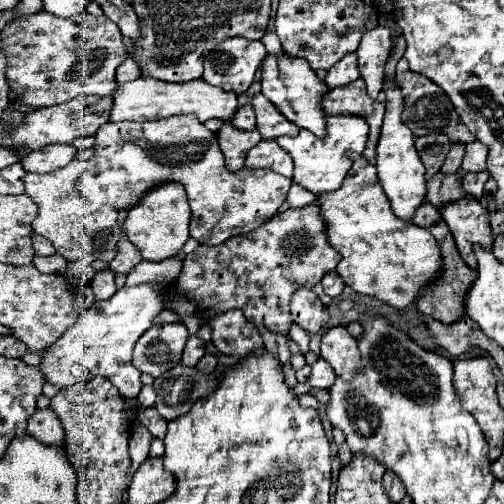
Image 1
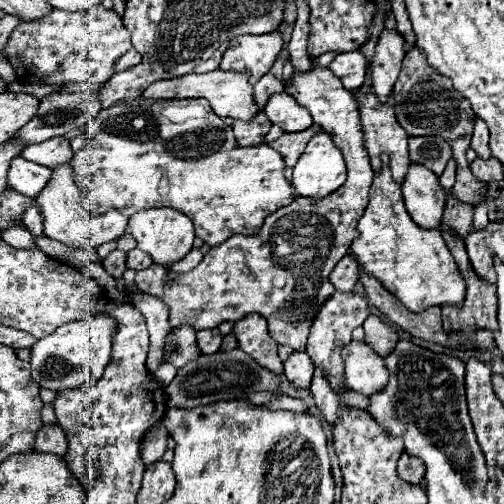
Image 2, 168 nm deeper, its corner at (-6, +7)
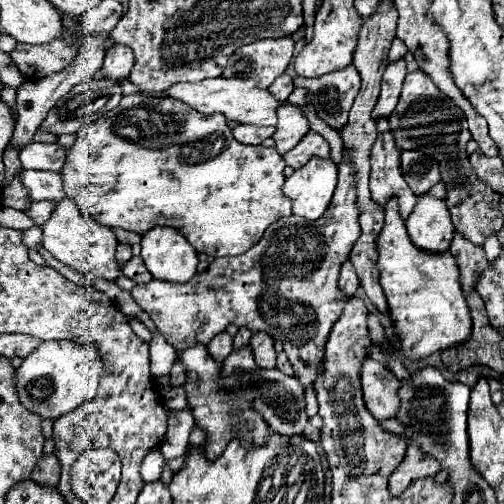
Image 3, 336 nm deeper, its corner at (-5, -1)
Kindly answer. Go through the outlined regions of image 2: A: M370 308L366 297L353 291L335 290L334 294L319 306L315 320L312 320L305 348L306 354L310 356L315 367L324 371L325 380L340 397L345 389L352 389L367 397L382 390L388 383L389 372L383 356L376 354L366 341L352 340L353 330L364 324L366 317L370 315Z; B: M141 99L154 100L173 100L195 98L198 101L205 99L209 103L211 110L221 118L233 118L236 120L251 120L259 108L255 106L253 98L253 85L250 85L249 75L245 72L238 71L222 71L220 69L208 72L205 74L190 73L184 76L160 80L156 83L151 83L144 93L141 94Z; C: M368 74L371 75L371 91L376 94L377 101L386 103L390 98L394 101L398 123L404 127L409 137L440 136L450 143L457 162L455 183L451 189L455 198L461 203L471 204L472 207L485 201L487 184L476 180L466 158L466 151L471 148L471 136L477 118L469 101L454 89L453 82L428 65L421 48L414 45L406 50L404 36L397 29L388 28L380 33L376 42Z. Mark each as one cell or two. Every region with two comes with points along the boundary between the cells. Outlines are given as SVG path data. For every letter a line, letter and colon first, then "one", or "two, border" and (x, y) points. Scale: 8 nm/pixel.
A: two, border (351, 339), (340, 351), (343, 364), (343, 381), (347, 388)
B: one
C: two, border (406, 50), (392, 87), (391, 97)

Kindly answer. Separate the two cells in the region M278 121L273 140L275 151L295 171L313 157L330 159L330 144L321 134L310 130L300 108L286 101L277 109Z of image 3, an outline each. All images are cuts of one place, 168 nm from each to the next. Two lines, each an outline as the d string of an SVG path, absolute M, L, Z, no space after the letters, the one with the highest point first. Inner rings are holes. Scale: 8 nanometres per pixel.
M286 101L277 109L278 121L273 140L275 151L281 157L295 148L310 129L309 122L300 108Z
M309 129L299 144L282 157L286 165L296 171L305 166L313 157L330 159L330 144L324 136Z

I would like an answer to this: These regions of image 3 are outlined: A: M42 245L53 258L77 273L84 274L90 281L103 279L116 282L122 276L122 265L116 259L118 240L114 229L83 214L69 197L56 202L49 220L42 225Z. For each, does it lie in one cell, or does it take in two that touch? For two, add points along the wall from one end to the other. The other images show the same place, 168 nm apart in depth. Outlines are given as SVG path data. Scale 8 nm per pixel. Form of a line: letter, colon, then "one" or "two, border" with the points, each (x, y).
A: one

